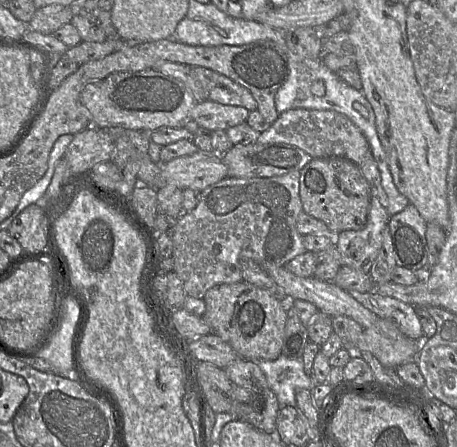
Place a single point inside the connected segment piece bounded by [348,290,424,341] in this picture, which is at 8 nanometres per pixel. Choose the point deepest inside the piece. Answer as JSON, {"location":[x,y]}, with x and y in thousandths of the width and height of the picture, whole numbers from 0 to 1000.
{"location":[880,702]}

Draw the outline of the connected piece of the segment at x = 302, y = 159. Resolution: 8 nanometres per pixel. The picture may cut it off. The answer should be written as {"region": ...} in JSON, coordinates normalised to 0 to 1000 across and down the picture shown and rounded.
{"region":[[[624,320],[514,324],[486,347],[499,396],[571,398],[659,383],[685,353]]]}

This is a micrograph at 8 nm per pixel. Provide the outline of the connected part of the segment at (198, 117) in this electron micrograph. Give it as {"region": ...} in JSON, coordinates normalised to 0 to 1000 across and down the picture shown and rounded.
{"region":[[[449,224],[433,228],[418,246],[418,282],[460,293],[495,291],[538,273],[545,251],[527,237],[488,235]]]}

